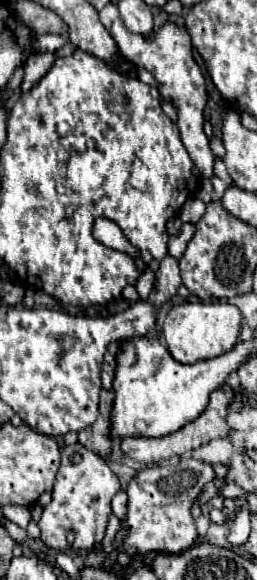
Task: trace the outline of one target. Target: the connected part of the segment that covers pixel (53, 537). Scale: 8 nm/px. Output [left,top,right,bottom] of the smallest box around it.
[39,444,121,548]

